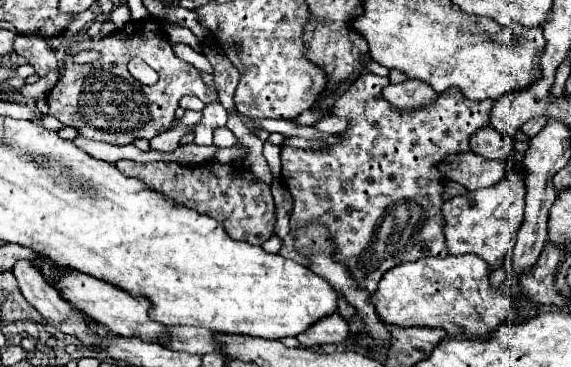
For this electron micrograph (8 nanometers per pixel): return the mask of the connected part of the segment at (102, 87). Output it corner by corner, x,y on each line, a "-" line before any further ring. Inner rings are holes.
158,19
128,21
126,27
116,29
112,35
102,39
88,39
72,43
62,59
62,73
58,83
46,95
48,115
54,115
60,123
74,127
82,137
104,141
112,145
126,145
134,139
152,139
154,135
166,131
174,123
174,111
184,95
194,95
204,99
208,95
202,75
196,67
176,57
172,43
166,39
164,25
-
82,49
102,51
102,59
90,65
74,65
72,55
-
132,57
148,61
148,65
158,73
158,83
148,87
134,81
126,65

